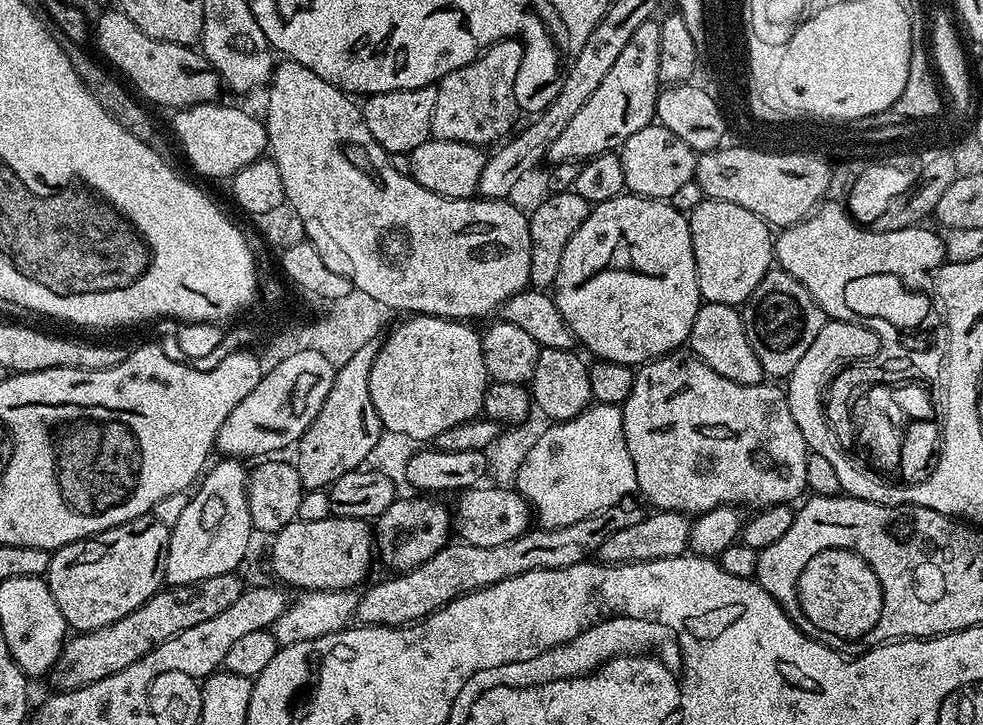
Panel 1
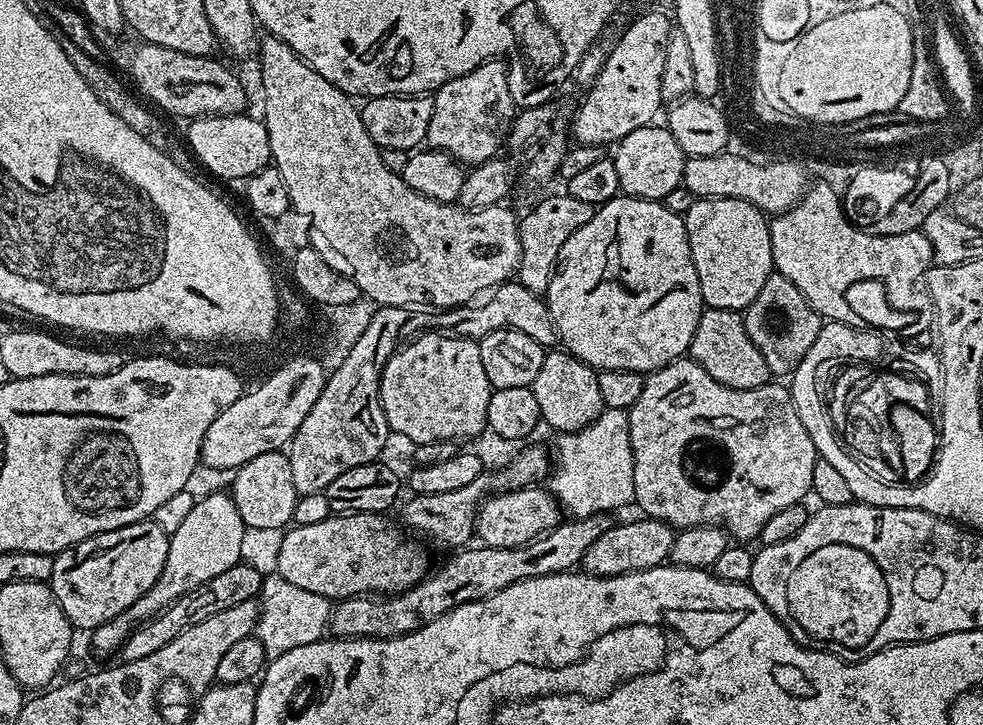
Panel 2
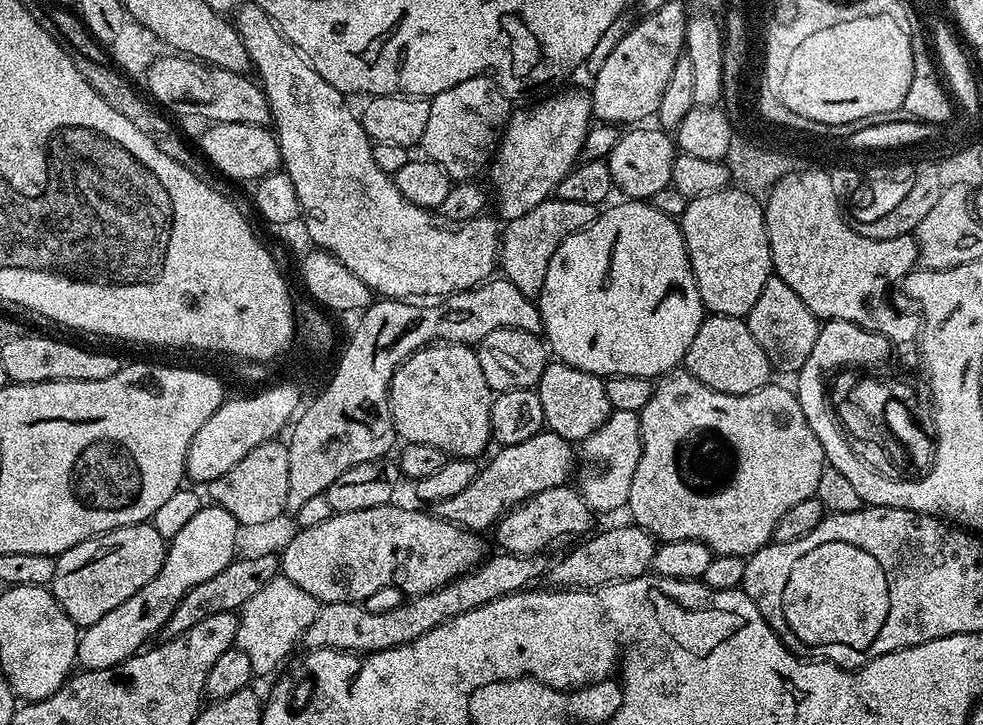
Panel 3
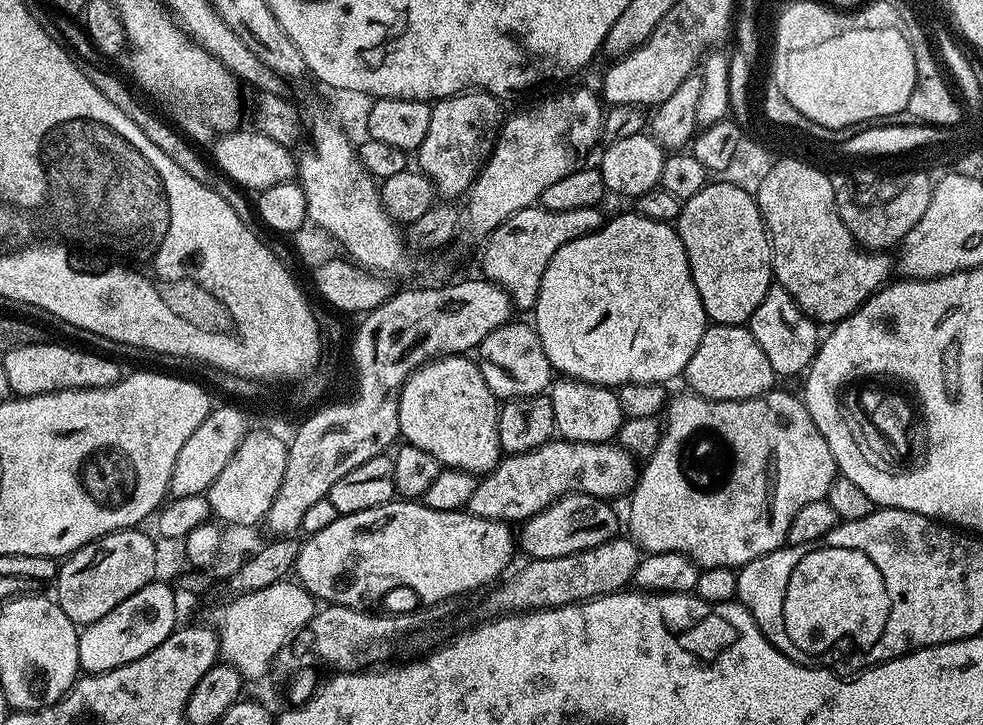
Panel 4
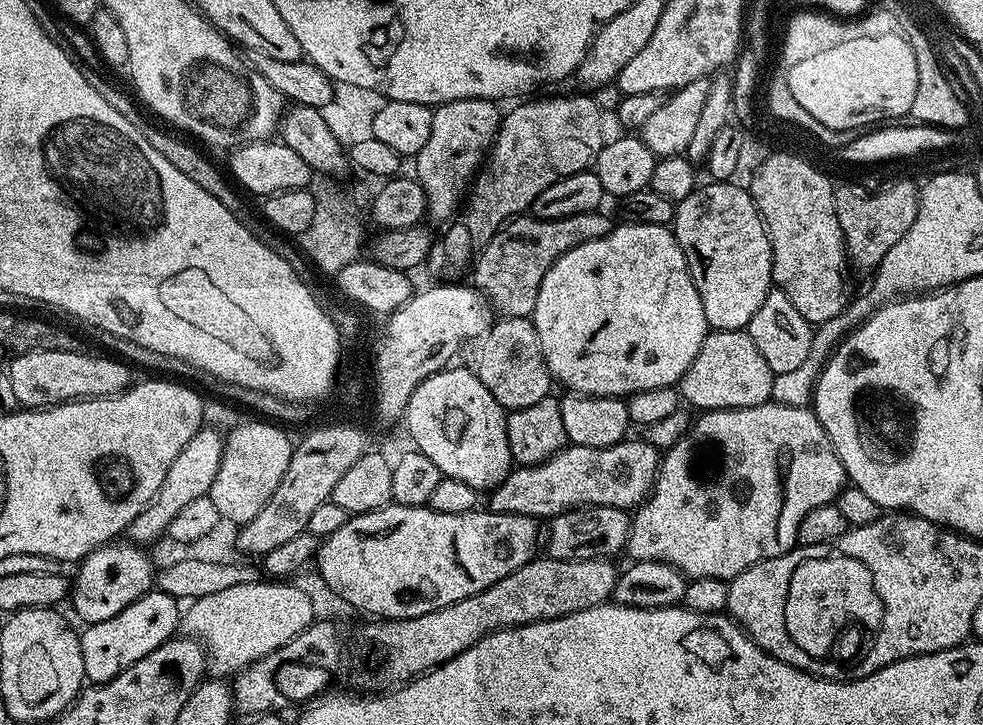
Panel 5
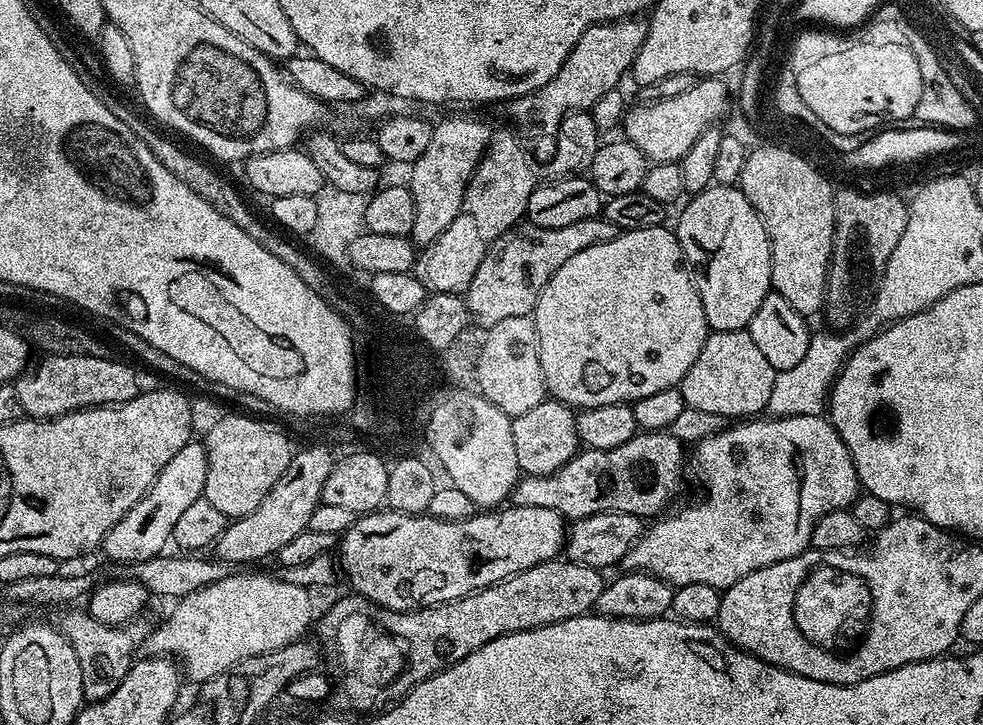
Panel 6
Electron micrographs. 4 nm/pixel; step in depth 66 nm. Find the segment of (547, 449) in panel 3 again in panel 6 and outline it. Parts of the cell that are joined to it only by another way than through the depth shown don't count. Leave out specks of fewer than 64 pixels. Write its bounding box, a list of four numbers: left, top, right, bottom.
[510,430,686,522]

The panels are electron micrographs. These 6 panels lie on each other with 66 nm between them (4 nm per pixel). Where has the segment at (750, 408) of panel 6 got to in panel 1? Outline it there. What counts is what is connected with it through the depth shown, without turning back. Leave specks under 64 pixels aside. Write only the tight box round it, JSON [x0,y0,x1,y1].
[686,303,766,383]

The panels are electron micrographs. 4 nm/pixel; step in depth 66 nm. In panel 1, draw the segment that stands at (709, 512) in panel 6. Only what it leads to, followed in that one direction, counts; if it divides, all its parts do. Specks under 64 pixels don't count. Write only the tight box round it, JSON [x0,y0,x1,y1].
[622,350,810,514]

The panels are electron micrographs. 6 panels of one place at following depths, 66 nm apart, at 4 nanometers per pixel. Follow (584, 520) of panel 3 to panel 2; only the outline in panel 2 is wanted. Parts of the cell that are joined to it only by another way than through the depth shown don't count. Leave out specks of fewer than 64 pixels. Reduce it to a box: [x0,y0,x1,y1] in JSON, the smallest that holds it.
[475,486,562,548]

